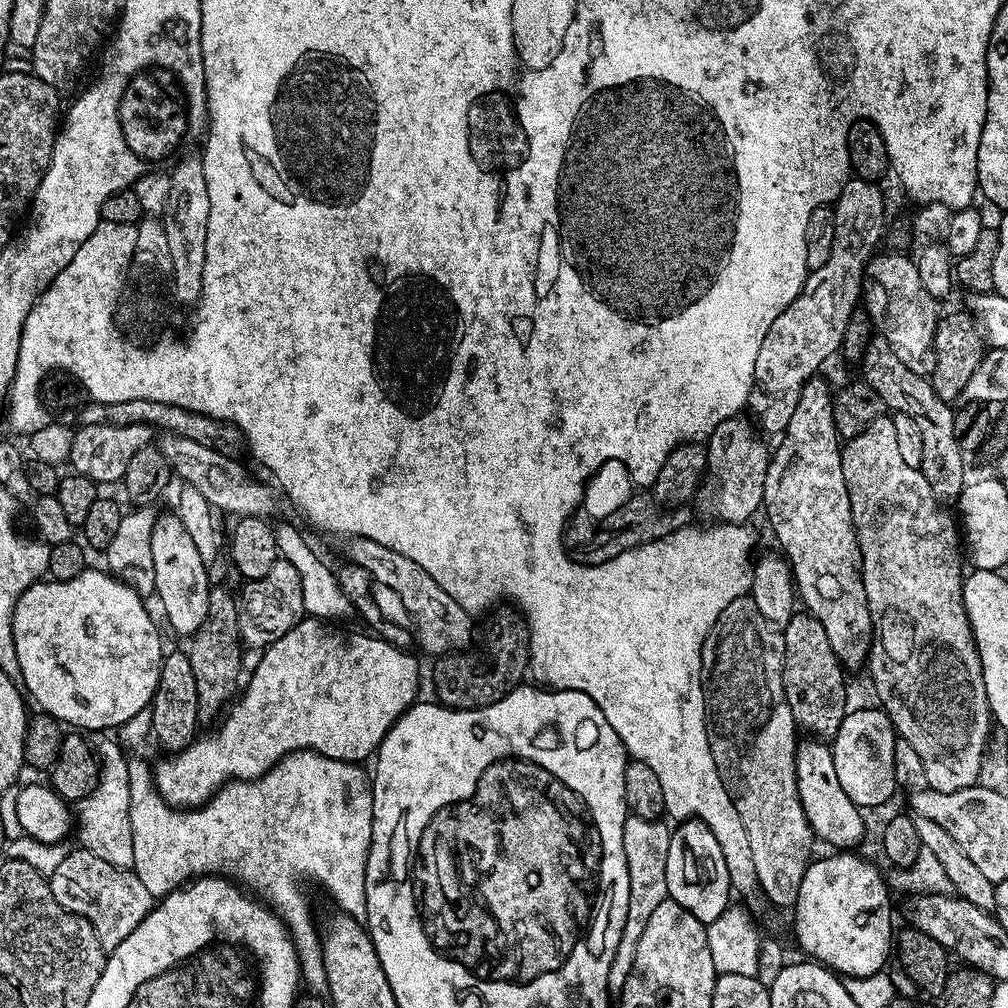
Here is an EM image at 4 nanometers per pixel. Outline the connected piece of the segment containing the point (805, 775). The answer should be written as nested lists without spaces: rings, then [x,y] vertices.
[[[804,739],[796,744],[796,781],[802,810],[810,822],[813,833],[819,839],[821,836],[826,843],[833,844],[833,849],[836,850],[851,849],[856,846],[852,844],[858,843],[864,836],[865,813],[846,796],[846,791],[842,790],[842,783],[835,774],[831,751],[819,752],[813,748],[813,739]]]

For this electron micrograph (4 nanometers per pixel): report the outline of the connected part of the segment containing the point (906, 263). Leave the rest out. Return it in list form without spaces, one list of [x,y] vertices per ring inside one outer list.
[[[884,250],[873,255],[864,268],[862,285],[862,308],[868,313],[873,329],[883,336],[886,342],[914,370],[914,374],[928,376],[936,361],[936,350],[932,340],[936,337],[938,319],[938,301],[922,286],[922,278],[918,278],[918,266],[915,259],[908,260],[896,250]]]

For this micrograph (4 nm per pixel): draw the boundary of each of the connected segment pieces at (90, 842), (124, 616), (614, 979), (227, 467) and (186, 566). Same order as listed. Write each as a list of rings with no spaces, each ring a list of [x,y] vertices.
[[[122,757],[110,761],[101,767],[98,783],[87,794],[76,800],[72,808],[78,822],[79,847],[92,851],[96,856],[122,870],[133,869],[134,848],[132,826],[130,824],[130,779],[127,761]]]
[[[93,566],[86,567],[72,581],[48,578],[26,589],[14,610],[14,650],[18,650],[23,687],[31,699],[36,699],[36,708],[41,713],[48,713],[61,725],[73,724],[71,727],[76,730],[89,728],[100,732],[103,728],[119,730],[151,705],[166,647],[144,604],[145,597],[130,585]]]
[[[629,815],[624,824],[624,855],[622,859],[628,864],[630,890],[628,891],[628,909],[626,924],[620,928],[618,950],[614,950],[614,962],[610,962],[608,991],[618,994],[626,986],[626,978],[634,966],[634,954],[638,950],[638,941],[642,939],[642,930],[650,922],[650,914],[661,902],[669,899],[666,880],[667,852],[673,829],[664,825],[663,819],[644,820],[640,816]]]
[[[165,433],[162,437],[164,437],[161,442],[158,442],[158,447],[160,449],[160,452],[163,454],[164,457],[167,458],[167,460],[170,462],[172,466],[173,473],[180,479],[180,477],[184,480],[182,481],[185,485],[188,485],[191,488],[194,488],[198,490],[200,494],[204,498],[206,498],[208,504],[211,504],[212,507],[215,509],[226,510],[228,512],[234,513],[234,516],[259,516],[261,518],[267,517],[268,513],[270,513],[274,508],[274,496],[271,492],[271,490],[264,484],[254,480],[245,470],[245,468],[240,464],[241,461],[238,461],[235,458],[230,458],[220,452],[220,450],[208,448],[208,446],[204,446],[203,444],[200,444],[199,442],[195,442],[194,440],[190,440],[190,438],[182,437],[176,433]]]
[[[157,515],[153,522],[150,550],[154,554],[154,578],[156,579],[155,595],[160,596],[160,604],[168,615],[168,624],[176,632],[187,638],[195,637],[204,624],[208,613],[209,565],[204,563],[202,554],[198,554],[198,546],[194,546],[194,538],[186,532],[186,526],[179,515]]]

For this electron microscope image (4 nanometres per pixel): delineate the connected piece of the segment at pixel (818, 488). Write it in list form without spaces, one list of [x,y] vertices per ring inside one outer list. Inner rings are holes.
[[[817,374],[813,376],[811,380],[808,380],[806,382],[806,386],[804,387],[804,389],[802,390],[802,394],[798,398],[798,407],[794,409],[794,415],[790,417],[790,422],[784,428],[782,435],[779,437],[779,440],[781,439],[780,445],[777,446],[776,453],[774,451],[771,453],[770,459],[768,461],[768,469],[766,470],[766,482],[764,483],[764,502],[762,505],[762,512],[763,515],[765,514],[768,515],[768,524],[770,527],[772,527],[772,532],[774,535],[776,535],[777,542],[780,543],[781,549],[779,548],[779,551],[783,553],[783,555],[786,557],[788,561],[788,565],[792,567],[792,579],[795,583],[796,590],[799,599],[802,601],[803,607],[805,604],[805,606],[808,607],[805,609],[807,609],[807,611],[811,613],[811,615],[815,616],[818,622],[822,622],[822,630],[826,630],[826,638],[830,638],[830,646],[834,650],[834,654],[836,655],[836,657],[838,657],[838,659],[840,659],[840,663],[841,665],[843,665],[845,669],[851,670],[851,668],[858,667],[859,664],[861,667],[861,665],[863,665],[865,661],[867,661],[868,653],[873,651],[874,648],[874,633],[872,631],[872,619],[870,618],[870,606],[866,602],[866,590],[864,589],[864,576],[860,572],[860,567],[862,566],[862,558],[860,557],[860,543],[858,542],[858,538],[856,537],[856,527],[854,526],[854,522],[852,521],[852,511],[850,510],[850,494],[846,490],[846,478],[842,474],[842,440],[840,436],[837,435],[835,418],[834,418],[834,414],[832,413],[834,388],[831,388],[831,386],[828,385],[827,382],[824,381],[822,377],[823,375]]]

